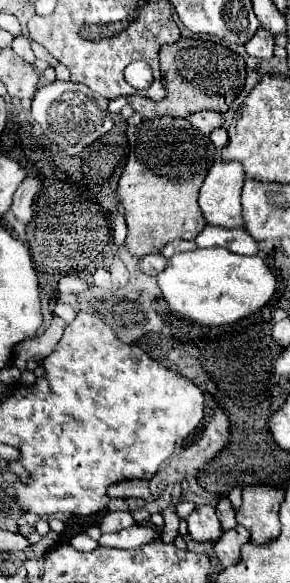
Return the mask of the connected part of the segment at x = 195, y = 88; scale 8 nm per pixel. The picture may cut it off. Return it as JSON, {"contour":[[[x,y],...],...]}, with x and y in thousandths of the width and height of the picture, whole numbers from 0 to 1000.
{"contour":[[[707,62],[707,65],[624,65],[603,75],[562,79],[548,89],[548,106],[559,141],[576,148],[576,168],[555,175],[528,175],[507,172],[493,165],[438,165],[438,175],[459,182],[459,189],[472,196],[493,196],[507,202],[541,202],[541,199],[624,199],[645,202],[666,192],[686,189],[734,189],[734,192],[783,192],[797,175],[831,161],[852,130],[879,127],[886,134],[900,134],[907,127],[907,113],[900,103],[872,103],[838,79],[824,75],[790,75],[748,62]]]}

